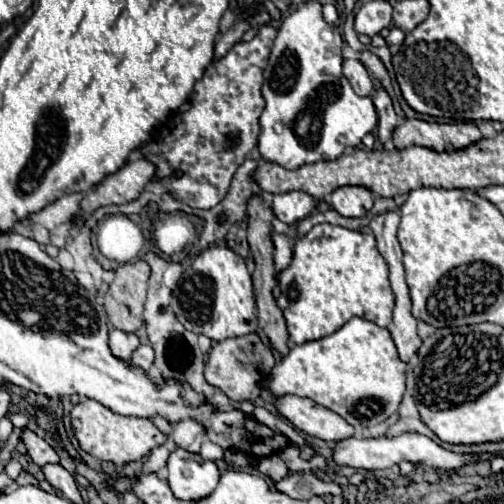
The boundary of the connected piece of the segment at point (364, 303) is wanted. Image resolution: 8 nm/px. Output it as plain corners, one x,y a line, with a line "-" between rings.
315,225
293,249
291,265
279,275
279,309
287,321
289,339
297,345
327,337
351,317
363,317
387,327
391,323
393,293
373,233
359,233
339,225

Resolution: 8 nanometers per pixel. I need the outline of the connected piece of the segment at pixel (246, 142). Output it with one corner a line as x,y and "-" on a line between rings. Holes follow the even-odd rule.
263,25
257,35
247,41
247,43
235,43
231,47
231,51
221,57
211,61
211,65
205,69
205,75
201,81
195,83
193,93
191,93
191,109
181,113
181,123
179,127
173,127
169,131
169,135
161,141
157,141
157,145
143,145
141,153
153,161
157,165
157,177
155,181
163,183
171,195
179,201
183,201
189,207
195,209
211,209
217,203
221,203
229,191
231,179
235,175
235,171
239,169
239,165
245,161
245,157
249,155
249,151
257,145
257,137
259,137
259,115
265,109
265,101
261,97
261,83
263,83
263,69
267,65
269,59
269,51
273,45
277,31
273,27
-
179,169
183,171
183,177
173,177
171,173

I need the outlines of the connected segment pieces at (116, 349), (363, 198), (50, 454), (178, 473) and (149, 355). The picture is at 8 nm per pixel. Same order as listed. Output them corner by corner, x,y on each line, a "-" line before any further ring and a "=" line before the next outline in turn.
119,329
109,331
109,349
117,359
131,363
131,353
137,347
139,347
139,339
135,333
125,333
=
339,187
331,193
331,205
333,209
349,219
359,219
369,213
373,207
373,195
365,187
=
23,429
23,435
21,435
23,443
27,445
27,453
29,457
39,465
47,465
47,463
59,463
59,455
55,453
55,449
45,441
45,439
39,439
33,431
29,429
=
177,447
169,459
169,485
179,499
207,497
219,483
219,469
213,461
201,459
201,455
=
141,345
133,353
133,365
143,369
145,373
149,373
149,369
153,367
153,349
151,349
151,345

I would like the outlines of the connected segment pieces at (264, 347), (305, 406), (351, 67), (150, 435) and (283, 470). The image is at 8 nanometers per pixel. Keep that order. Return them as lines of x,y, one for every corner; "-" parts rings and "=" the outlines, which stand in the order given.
259,333
231,337
215,343
209,351
209,359
205,363
205,379
209,385
221,389
231,401
255,401
261,395
261,383
267,379
273,365
275,357
271,347
265,339
259,337
=
279,397
275,399
277,409
283,417
287,417
295,429
301,429
307,435
319,437
323,441
341,441
347,437
353,437
353,427
333,413
327,407
317,405
311,399
301,397
=
351,59
343,61
343,75
349,79
349,83
351,83
351,87
353,87
353,91
357,95
361,95
361,97
369,97
371,95
373,81
371,81
367,69
363,67
363,63
351,61
=
83,399
81,403
77,403
73,407
71,427
73,427
73,433
79,441
79,447
83,451
87,451
93,457
111,461
119,467
125,465
125,463
131,463
131,461
139,461
153,447
157,447
165,441
165,435
149,419
117,415
111,409
107,409
105,405
93,401
93,399
=
277,455
259,457
259,459
257,459
257,469
259,469
261,473
265,473
271,481
279,481
279,479
283,479
283,477
289,473
287,465
285,465

